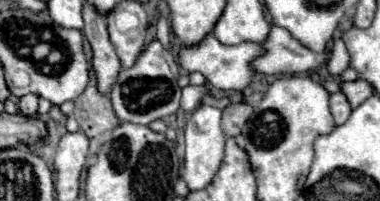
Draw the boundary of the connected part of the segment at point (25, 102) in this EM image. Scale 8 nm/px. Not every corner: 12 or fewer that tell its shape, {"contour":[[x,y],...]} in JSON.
{"contour":[[38,95],[20,97],[18,109],[22,115],[34,117]]}

